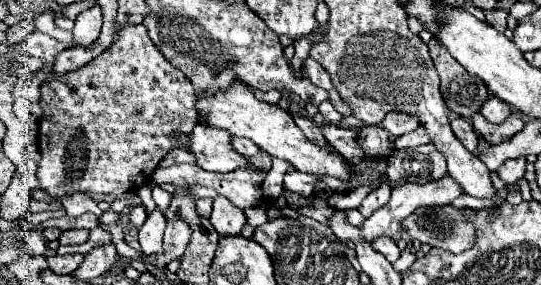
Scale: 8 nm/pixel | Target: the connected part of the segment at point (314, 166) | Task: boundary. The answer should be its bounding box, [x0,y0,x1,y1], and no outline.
[198,83,352,181]

